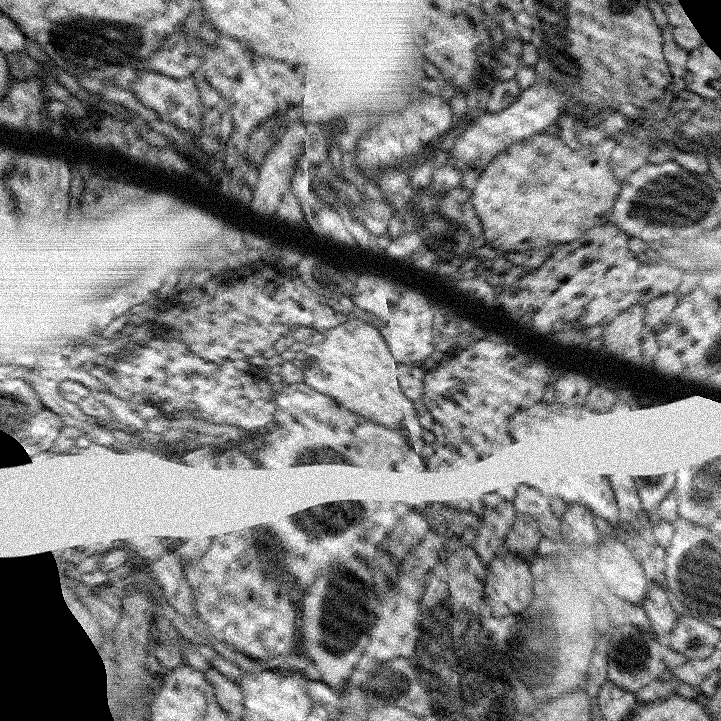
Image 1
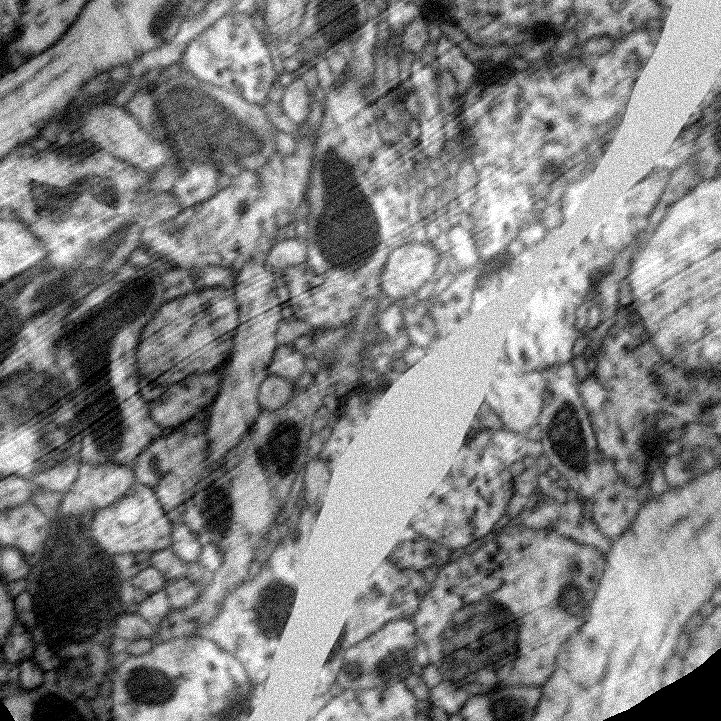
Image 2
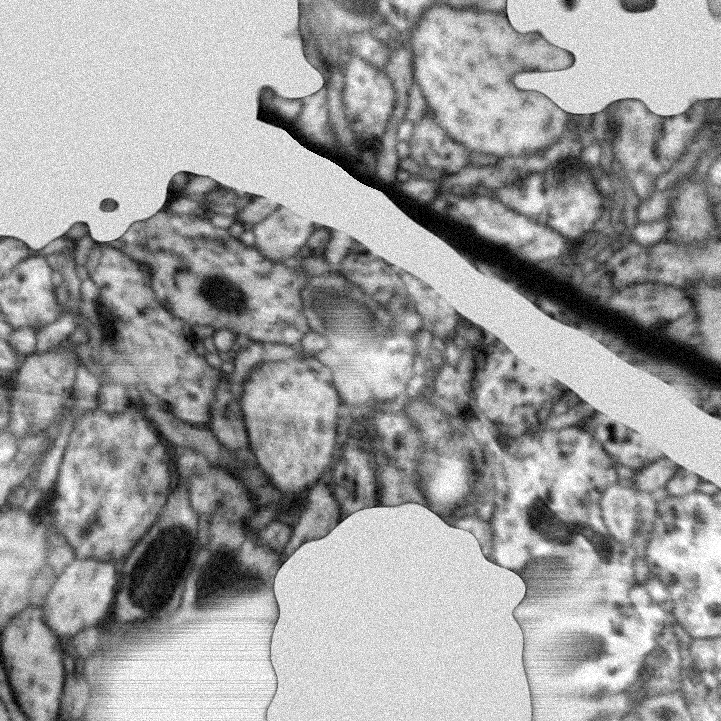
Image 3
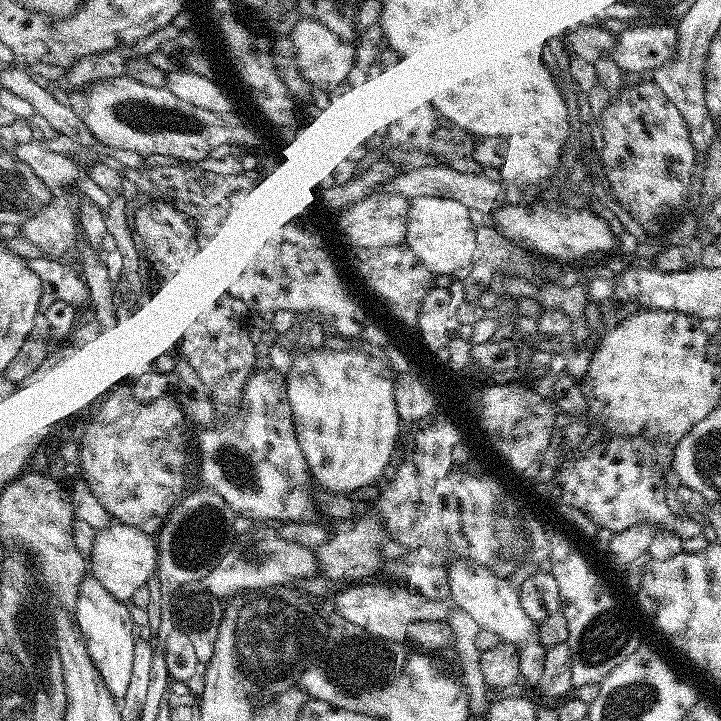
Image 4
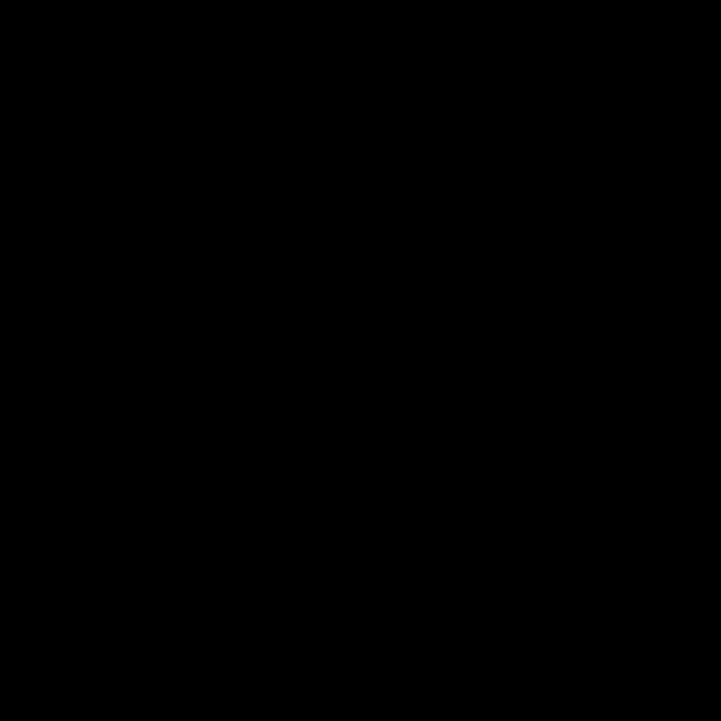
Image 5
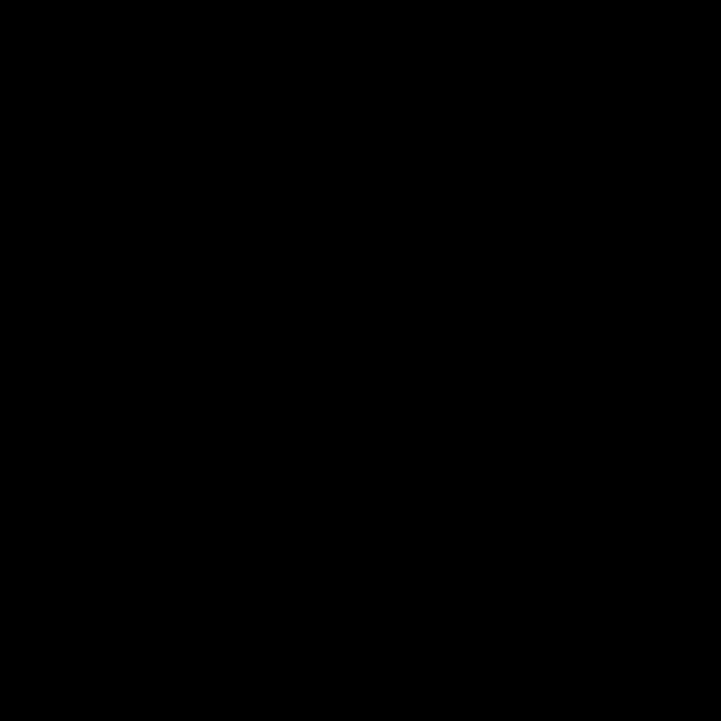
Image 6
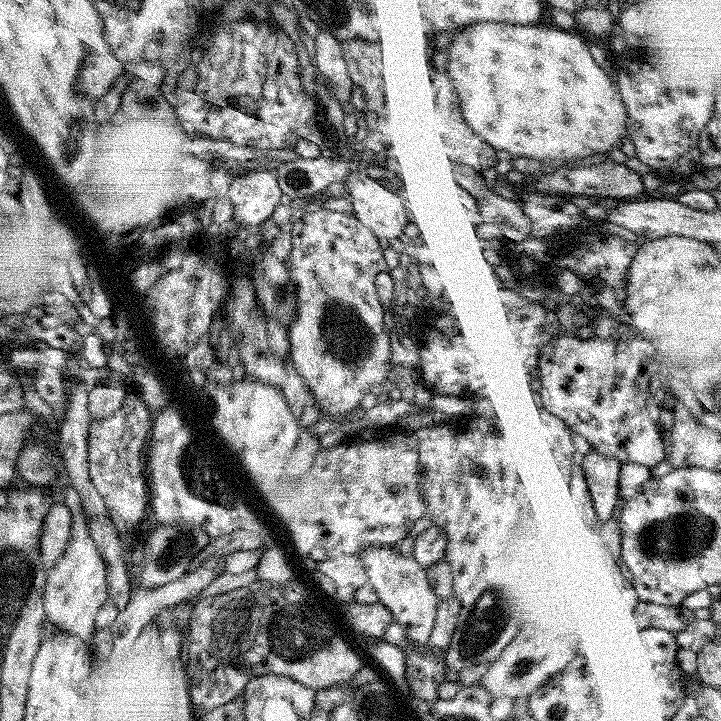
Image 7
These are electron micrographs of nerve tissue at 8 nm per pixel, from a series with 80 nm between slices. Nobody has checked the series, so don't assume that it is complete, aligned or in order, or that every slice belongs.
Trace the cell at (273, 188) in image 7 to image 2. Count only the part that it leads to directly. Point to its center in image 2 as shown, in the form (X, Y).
(410, 264)

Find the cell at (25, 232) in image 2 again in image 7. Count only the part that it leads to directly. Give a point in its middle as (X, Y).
(75, 591)

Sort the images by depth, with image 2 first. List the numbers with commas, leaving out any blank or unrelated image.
2, 3, 4, 1, 7

